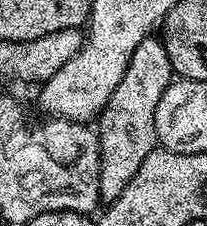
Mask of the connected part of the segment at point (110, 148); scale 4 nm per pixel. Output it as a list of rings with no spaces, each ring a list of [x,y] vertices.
[[[157,37],[139,41],[139,49],[131,53],[127,73],[123,73],[123,81],[115,85],[111,101],[107,101],[95,123],[101,140],[99,193],[106,204],[113,203],[120,197],[123,189],[127,189],[131,177],[139,173],[139,165],[143,165],[147,153],[158,146],[155,109],[159,105],[159,97],[163,97],[174,78],[171,57],[167,57],[164,42]]]

